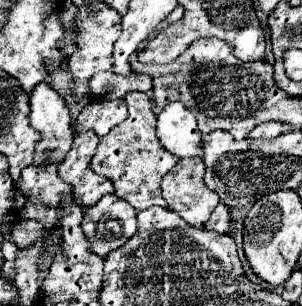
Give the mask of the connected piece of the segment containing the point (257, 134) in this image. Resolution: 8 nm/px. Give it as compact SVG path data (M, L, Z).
M260 124L248 136L250 138L272 138L278 134L278 124Z

